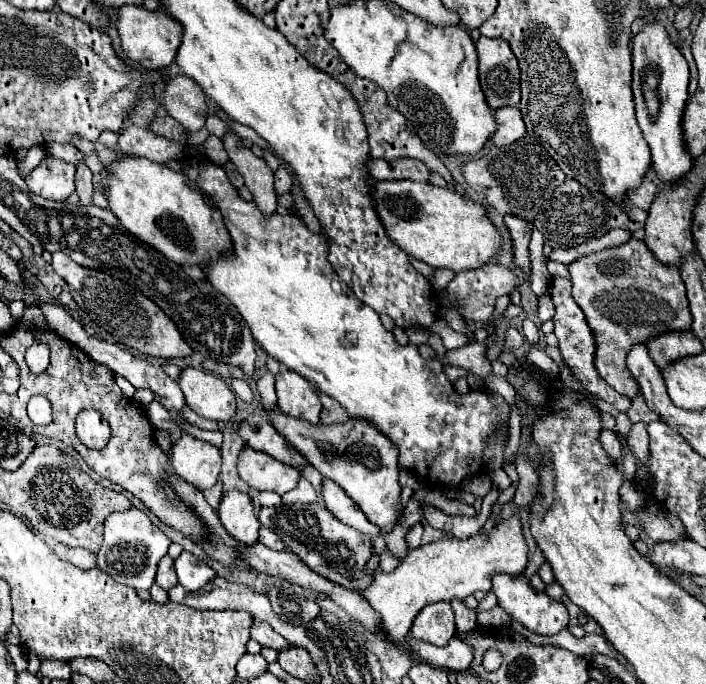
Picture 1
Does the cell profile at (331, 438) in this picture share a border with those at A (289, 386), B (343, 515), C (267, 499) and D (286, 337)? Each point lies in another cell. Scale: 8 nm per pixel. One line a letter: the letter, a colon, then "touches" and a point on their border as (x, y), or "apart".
A: touches (295, 417)
B: touches (355, 503)
C: apart
D: touches (382, 434)

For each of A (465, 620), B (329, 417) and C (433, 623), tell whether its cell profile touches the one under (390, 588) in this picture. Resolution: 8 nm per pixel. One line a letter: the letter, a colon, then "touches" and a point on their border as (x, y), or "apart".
A: touches (458, 598)
B: apart
C: touches (423, 608)

